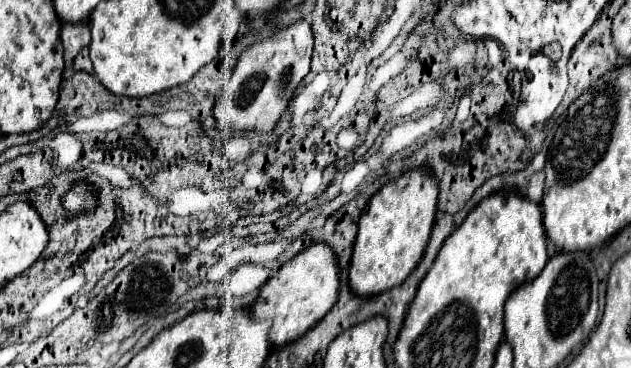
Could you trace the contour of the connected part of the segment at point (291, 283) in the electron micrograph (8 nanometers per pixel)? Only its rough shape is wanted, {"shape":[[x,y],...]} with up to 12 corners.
{"shape":[[309,245],[261,287],[251,307],[283,347],[335,305],[339,269]]}

